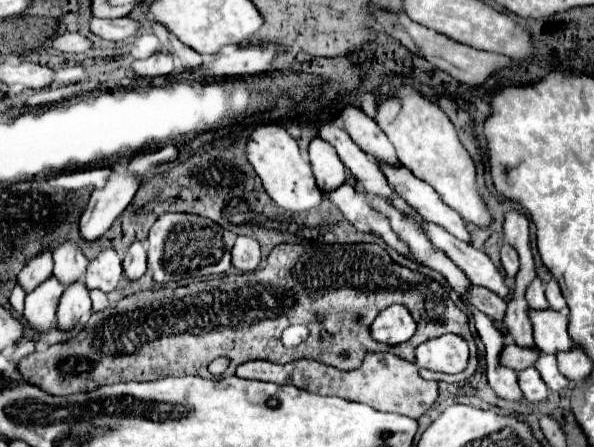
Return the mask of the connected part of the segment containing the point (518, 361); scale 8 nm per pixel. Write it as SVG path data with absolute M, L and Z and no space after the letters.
M508 341L504 345L504 351L500 351L500 365L502 367L510 367L514 371L522 371L522 369L534 365L536 359L538 359L536 349L518 347L514 341Z

